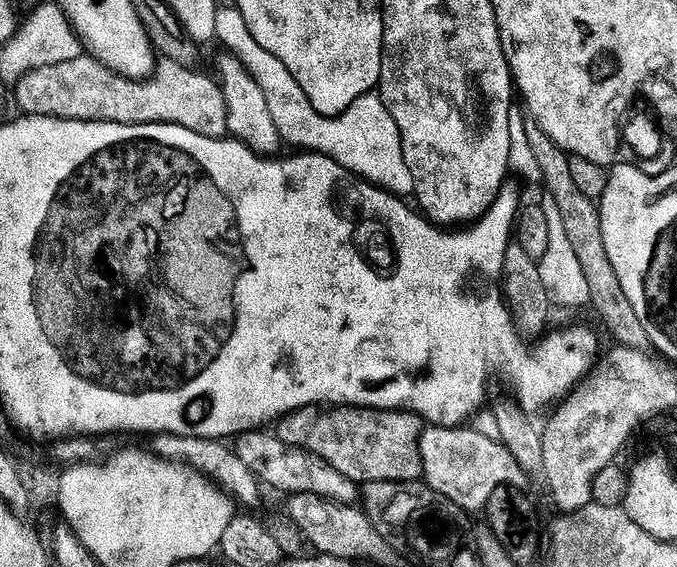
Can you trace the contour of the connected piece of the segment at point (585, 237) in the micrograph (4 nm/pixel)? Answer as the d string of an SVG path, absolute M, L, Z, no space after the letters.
M528 120L525 128L533 155L536 157L538 166L540 166L545 191L554 196L558 204L570 246L578 257L580 266L582 266L582 272L586 277L589 290L591 309L594 308L611 336L618 343L649 345L649 335L646 334L645 328L638 321L637 312L634 310L633 304L626 298L625 291L622 290L618 276L610 264L609 256L606 254L605 244L602 242L599 207L595 201L578 190L574 178L571 177L569 166L571 157L564 149L558 147L535 121Z

